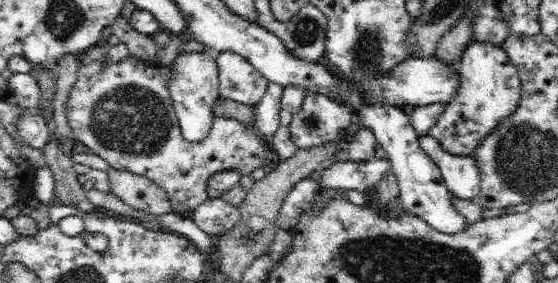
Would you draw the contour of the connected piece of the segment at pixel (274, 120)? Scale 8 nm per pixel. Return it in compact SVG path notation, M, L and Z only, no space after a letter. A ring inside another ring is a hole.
M268 81L268 87L264 97L255 105L256 131L263 137L269 145L272 137L279 131L280 126L280 109L283 87Z

